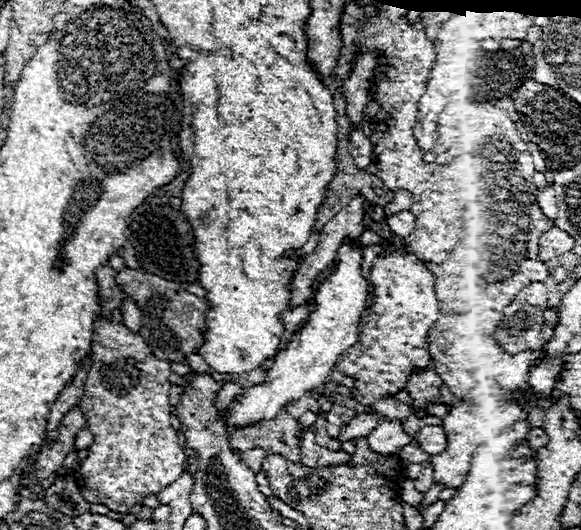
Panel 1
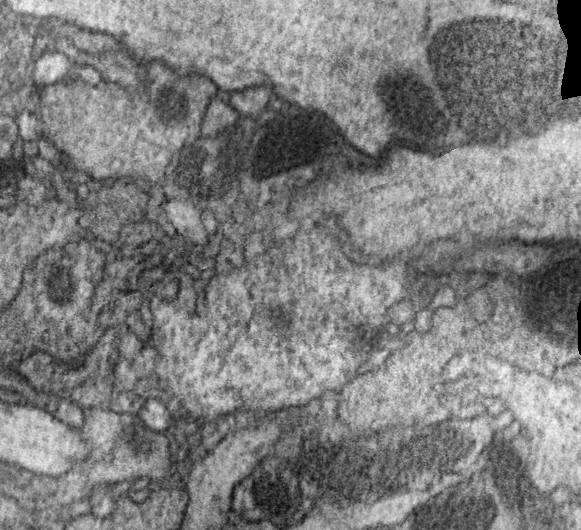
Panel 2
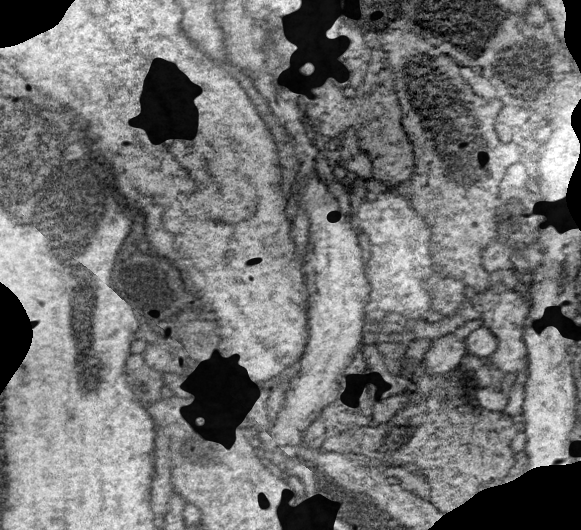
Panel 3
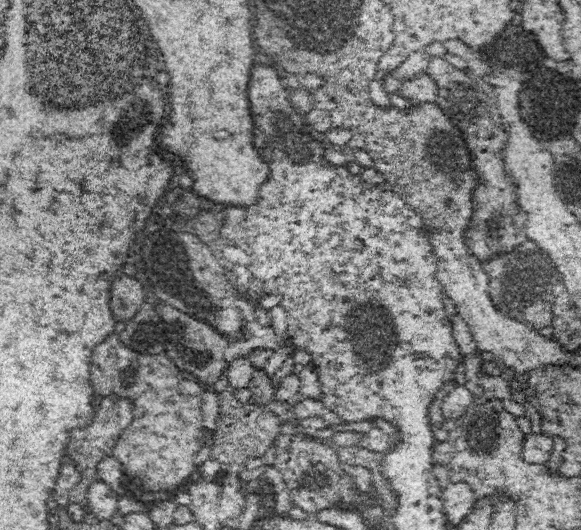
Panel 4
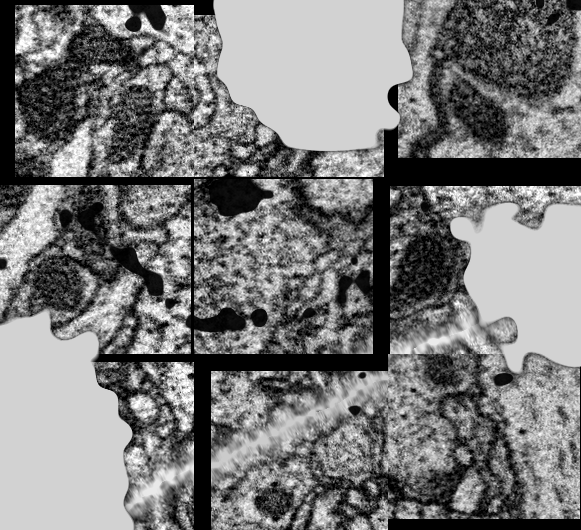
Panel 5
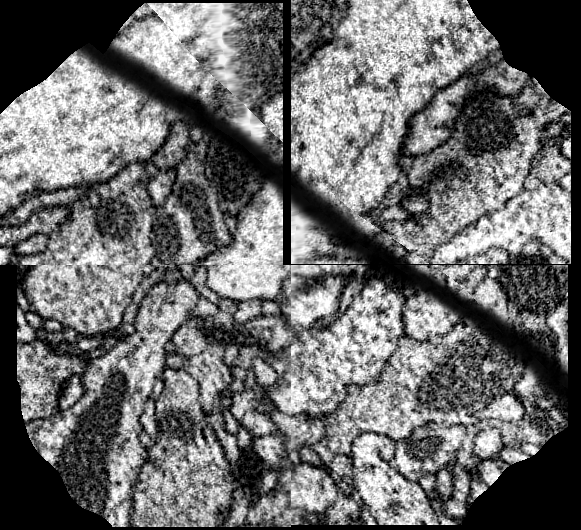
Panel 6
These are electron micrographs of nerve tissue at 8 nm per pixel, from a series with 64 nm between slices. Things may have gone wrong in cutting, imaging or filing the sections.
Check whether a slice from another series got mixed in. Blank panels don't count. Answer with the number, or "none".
none

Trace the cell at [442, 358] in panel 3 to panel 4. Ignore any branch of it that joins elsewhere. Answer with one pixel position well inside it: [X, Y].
[375, 440]

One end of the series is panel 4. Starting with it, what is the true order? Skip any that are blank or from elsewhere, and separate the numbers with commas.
4, 5, 2, 6, 1, 3

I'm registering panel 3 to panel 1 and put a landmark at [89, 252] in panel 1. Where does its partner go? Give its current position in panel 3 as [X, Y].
[111, 348]

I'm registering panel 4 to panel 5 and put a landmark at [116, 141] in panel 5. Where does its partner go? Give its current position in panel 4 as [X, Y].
[486, 140]

